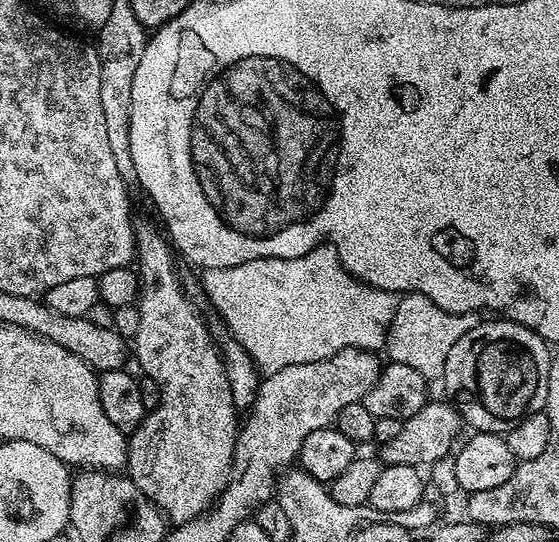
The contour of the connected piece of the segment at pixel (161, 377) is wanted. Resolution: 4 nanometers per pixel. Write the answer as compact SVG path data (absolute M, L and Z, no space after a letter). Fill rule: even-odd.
M136 221L135 253L137 255L137 263L139 262L139 266L137 265L137 273L139 275L141 289L139 291L137 305L139 307L139 315L141 316L141 328L137 328L133 339L133 358L134 361L135 358L139 361L140 368L159 385L159 403L157 403L156 406L154 403L153 408L148 409L147 414L143 417L143 423L129 436L125 470L131 482L137 484L137 488L141 492L145 492L147 499L149 499L156 508L162 510L164 515L166 515L172 523L178 524L180 522L193 520L198 514L204 514L206 510L212 509L219 495L222 494L223 490L227 487L227 482L231 478L231 461L235 459L235 435L237 433L237 418L235 422L235 413L237 413L237 407L233 400L233 392L229 388L227 373L223 367L220 347L217 345L217 342L215 346L214 340L211 339L210 332L207 331L206 324L199 319L199 314L195 311L194 304L187 299L187 294L183 291L182 284L179 283L179 274L175 271L176 255L173 253L173 247L170 241L165 237L164 231L160 229L160 227L158 230L151 222Z

